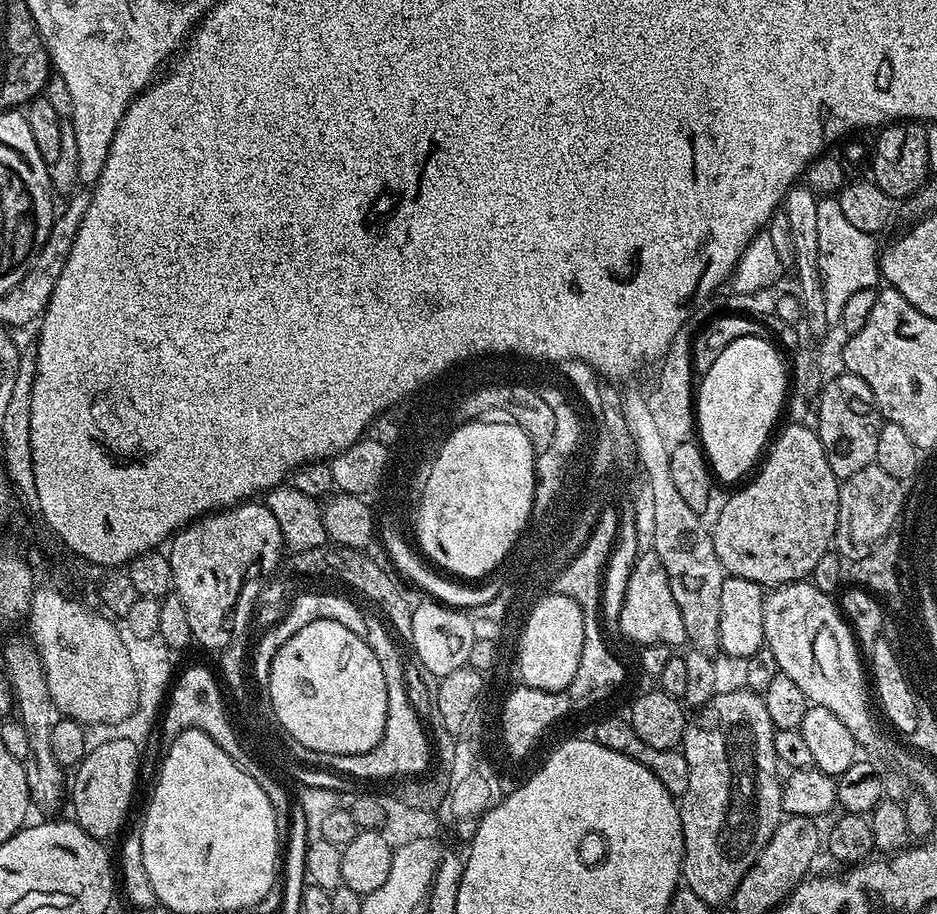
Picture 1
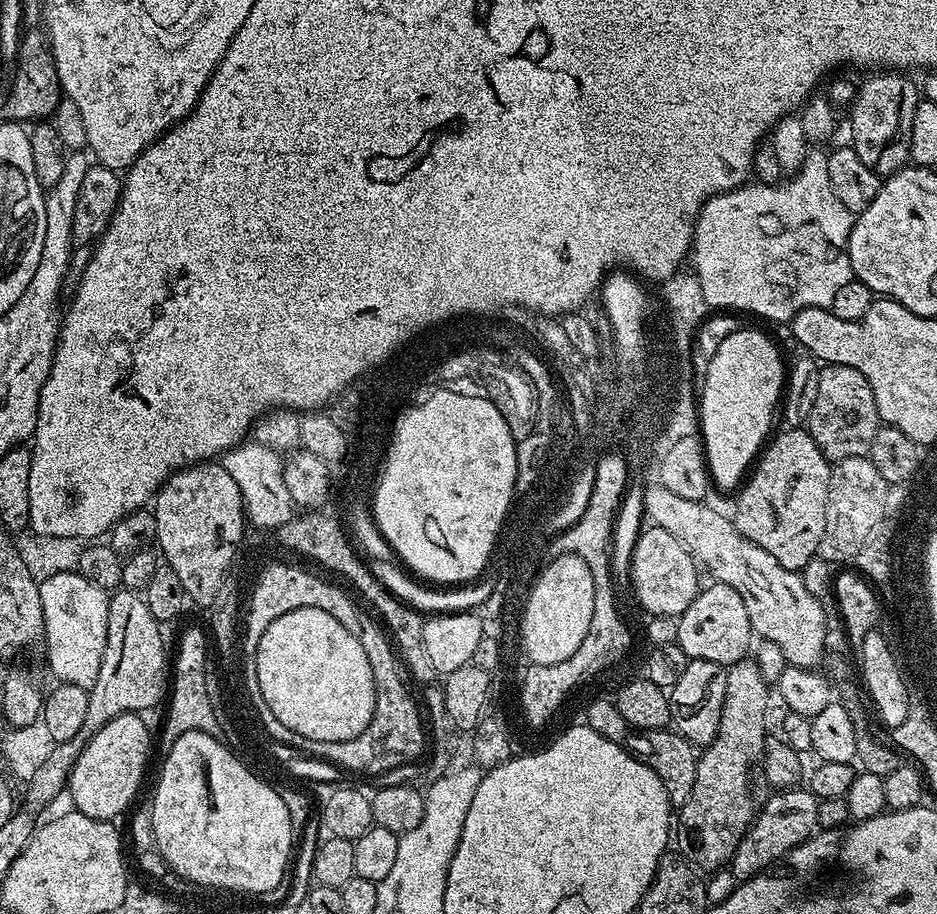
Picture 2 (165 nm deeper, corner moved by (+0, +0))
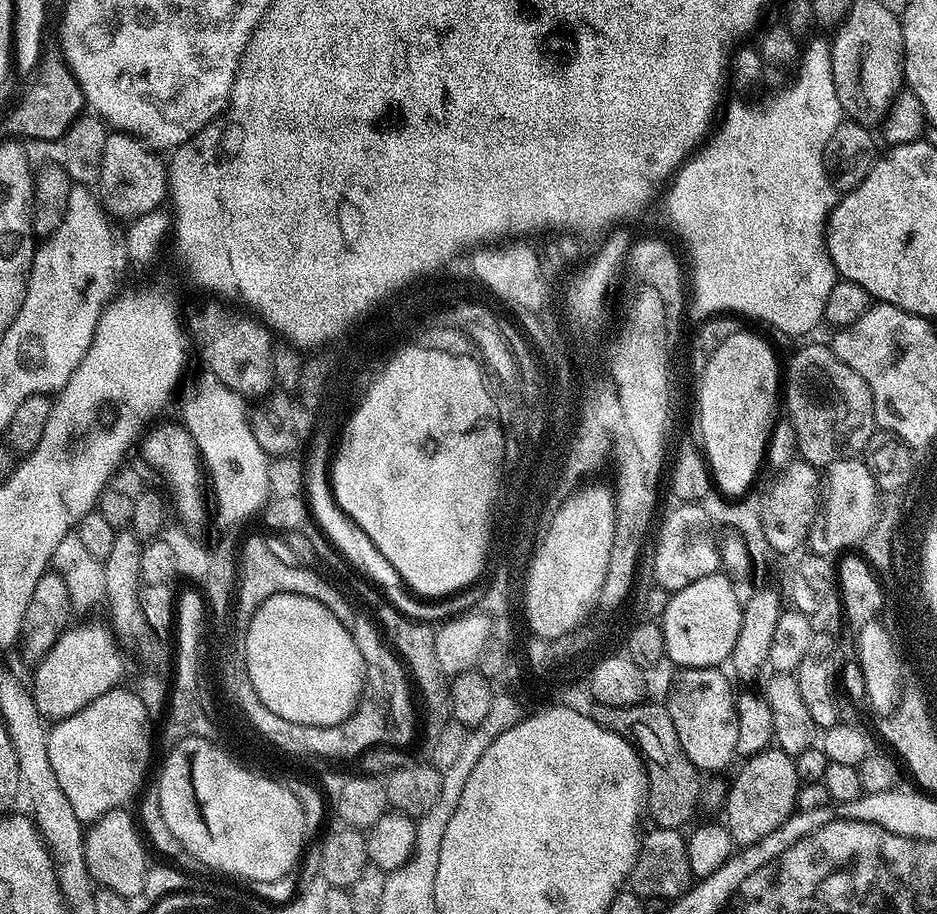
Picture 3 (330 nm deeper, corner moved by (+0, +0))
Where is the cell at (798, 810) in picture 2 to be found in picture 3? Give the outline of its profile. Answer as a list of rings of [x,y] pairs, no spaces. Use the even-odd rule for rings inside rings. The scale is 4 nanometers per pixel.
[[[769,746],[765,752],[759,752],[743,761],[740,773],[729,783],[722,805],[723,823],[728,829],[733,845],[747,846],[758,843],[766,834],[774,834],[778,826],[782,826],[797,811],[796,795],[800,789],[800,779],[796,773],[796,762],[780,747]]]

